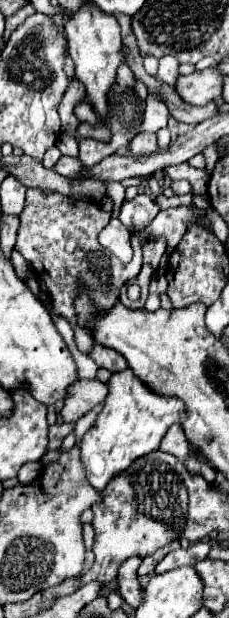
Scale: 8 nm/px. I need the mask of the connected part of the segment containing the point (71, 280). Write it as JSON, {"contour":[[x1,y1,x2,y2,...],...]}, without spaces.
{"contour":[[28,188,26,190,26,206,20,214,20,230,18,230,18,240,16,240,16,250,22,252,22,256,32,264,36,276,40,282,44,282,46,290,52,296,52,314,62,316,72,328,74,328,74,340,76,346,82,354,92,352,92,334,84,330,84,326,76,326,76,312,74,312,74,302,76,294,84,290,90,298,92,304,98,308,98,312,110,310,120,296,120,288,134,276,138,276,142,268,142,242,144,238,164,238,168,242,167,253,174,250,174,246,180,242,182,234,188,228,188,222,200,220,204,216,204,210,190,210,186,206,180,208,168,208,160,210,158,216,150,222,148,228,142,232,132,234,132,248,134,248,134,258,128,264,122,264,118,258,110,256,100,244,98,244,98,230,104,228,110,220,110,212,102,210,96,202,92,200,82,200,82,198,70,198,62,196,58,192,44,192,42,188]]}

